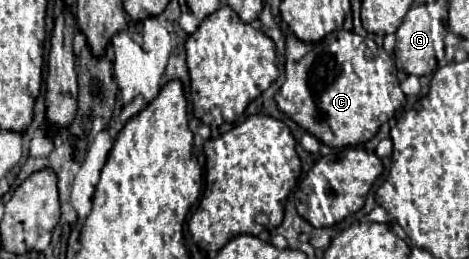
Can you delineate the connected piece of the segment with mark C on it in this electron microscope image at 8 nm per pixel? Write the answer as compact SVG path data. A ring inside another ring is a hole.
M334 30L318 44L306 44L294 34L286 38L286 82L276 94L278 108L302 130L314 134L330 148L368 142L406 102L396 68L384 48L374 40L348 30Z

